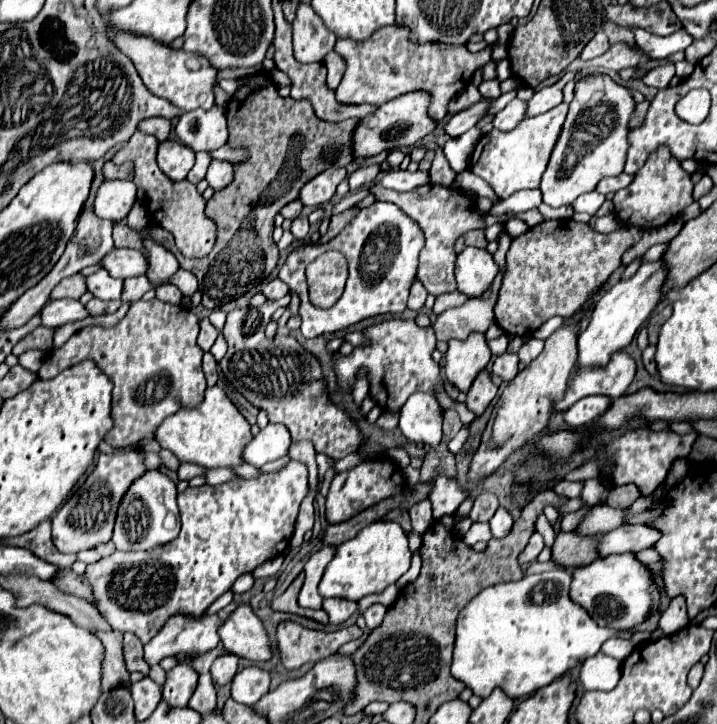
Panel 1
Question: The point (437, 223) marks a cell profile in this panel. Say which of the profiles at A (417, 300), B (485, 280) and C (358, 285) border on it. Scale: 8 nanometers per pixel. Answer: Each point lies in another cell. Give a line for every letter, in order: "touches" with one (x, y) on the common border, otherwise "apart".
A: touches (422, 285)
B: touches (455, 273)
C: touches (412, 222)

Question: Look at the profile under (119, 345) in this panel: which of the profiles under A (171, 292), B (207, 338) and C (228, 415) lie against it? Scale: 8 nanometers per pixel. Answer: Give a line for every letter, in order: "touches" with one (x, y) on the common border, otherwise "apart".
A: touches (166, 301)
B: touches (196, 338)
C: touches (177, 410)

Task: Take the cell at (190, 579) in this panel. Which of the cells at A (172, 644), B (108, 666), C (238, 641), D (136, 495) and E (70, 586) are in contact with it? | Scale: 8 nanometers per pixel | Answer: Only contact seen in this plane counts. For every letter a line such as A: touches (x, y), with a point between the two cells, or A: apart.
A: touches (172, 617)
B: touches (117, 630)
C: apart
D: touches (148, 549)
E: touches (92, 589)

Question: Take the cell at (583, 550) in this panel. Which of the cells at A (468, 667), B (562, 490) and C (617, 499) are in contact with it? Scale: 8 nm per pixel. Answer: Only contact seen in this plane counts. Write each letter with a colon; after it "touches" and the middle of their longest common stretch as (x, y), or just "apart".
A: touches (564, 569)
B: apart
C: apart

